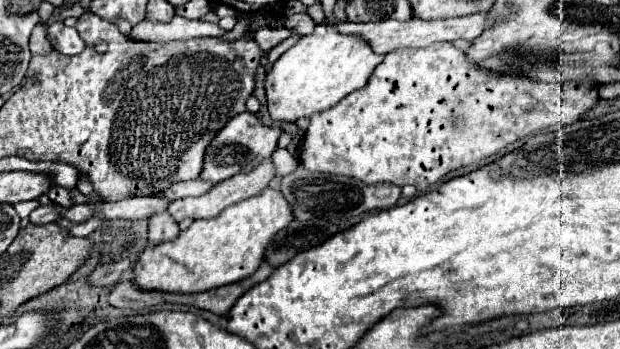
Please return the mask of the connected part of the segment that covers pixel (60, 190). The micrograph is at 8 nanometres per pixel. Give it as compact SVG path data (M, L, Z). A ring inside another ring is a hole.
M63 186L53 188L47 196L49 196L55 204L59 204L59 206L63 206L63 208L71 208L71 206L73 206L73 194L71 194L71 190L67 190L67 188L63 188Z

